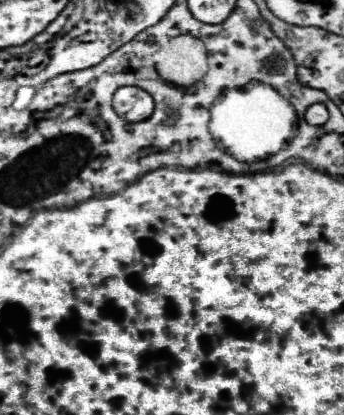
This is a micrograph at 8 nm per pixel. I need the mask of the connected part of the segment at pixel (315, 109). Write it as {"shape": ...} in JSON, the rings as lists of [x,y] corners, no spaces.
{"shape":[[[314,103],[306,109],[304,113],[304,119],[310,123],[310,125],[324,125],[328,121],[328,109],[326,105],[322,103]]]}

